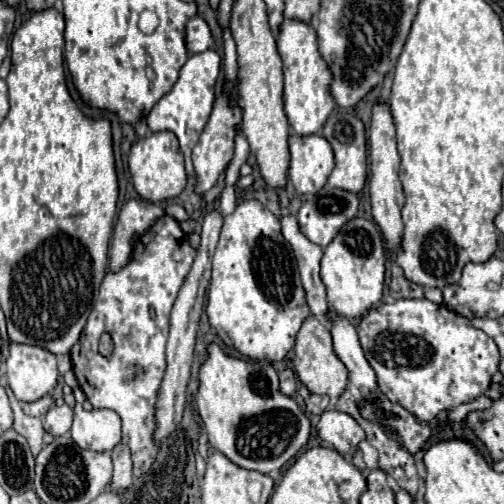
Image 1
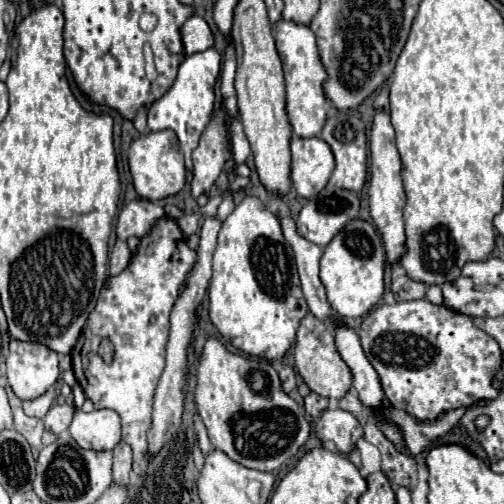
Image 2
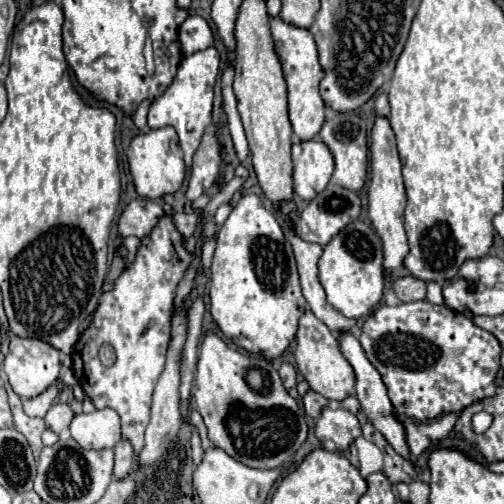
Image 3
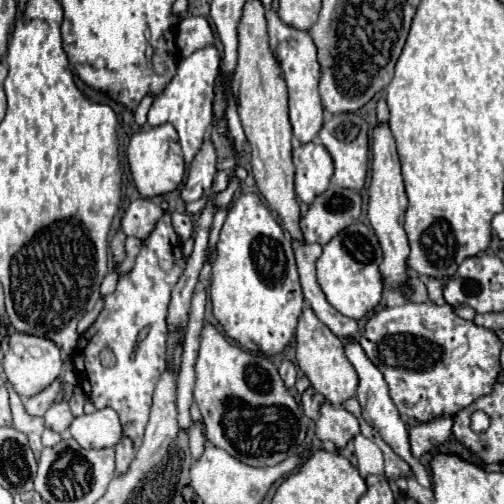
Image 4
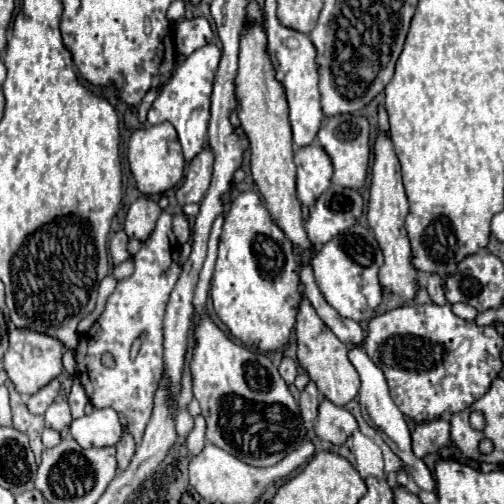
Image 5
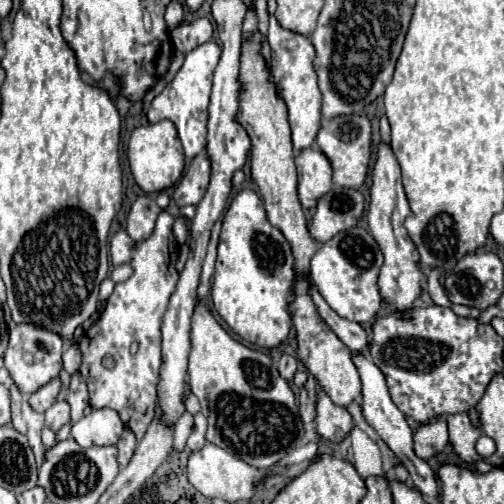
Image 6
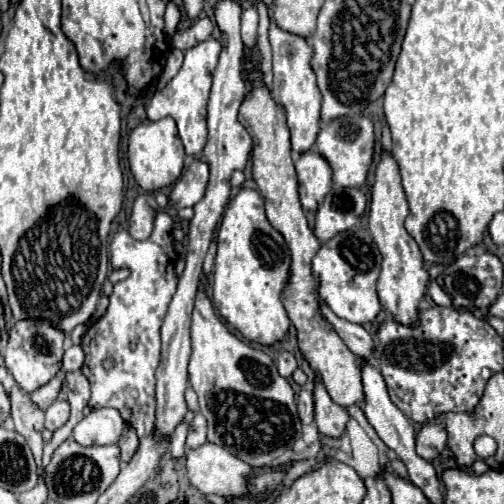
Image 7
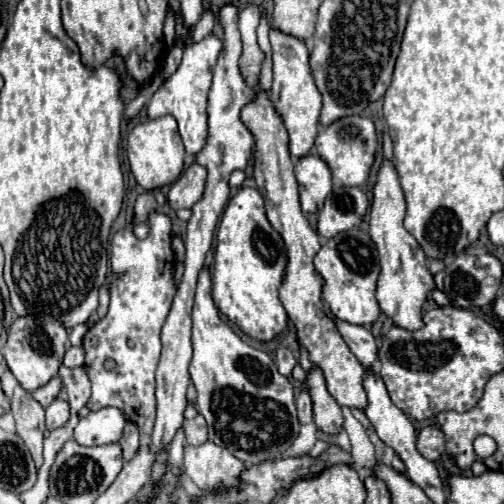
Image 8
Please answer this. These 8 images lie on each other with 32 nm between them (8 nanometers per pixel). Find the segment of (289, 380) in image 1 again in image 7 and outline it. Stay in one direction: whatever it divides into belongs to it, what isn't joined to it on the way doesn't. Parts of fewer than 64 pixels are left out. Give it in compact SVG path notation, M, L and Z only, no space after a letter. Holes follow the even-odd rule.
M280 350L280 356L278 356L278 372L280 372L280 376L284 376L284 378L290 380L296 368L298 368L296 358L294 358L290 352Z

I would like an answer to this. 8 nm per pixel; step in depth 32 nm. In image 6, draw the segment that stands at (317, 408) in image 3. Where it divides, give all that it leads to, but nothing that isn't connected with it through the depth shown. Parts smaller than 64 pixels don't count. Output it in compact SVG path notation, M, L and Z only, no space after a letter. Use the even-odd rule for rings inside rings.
M308 378L308 382L304 384L304 388L300 390L300 416L302 422L308 424L316 418L316 400L318 400L318 384L314 378Z

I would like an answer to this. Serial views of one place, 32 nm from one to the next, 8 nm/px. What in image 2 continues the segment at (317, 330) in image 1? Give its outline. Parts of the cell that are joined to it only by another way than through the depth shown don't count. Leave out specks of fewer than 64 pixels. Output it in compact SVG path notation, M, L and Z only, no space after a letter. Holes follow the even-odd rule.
M308 314L300 322L300 330L296 334L294 364L296 364L296 370L302 376L302 380L308 384L308 388L312 392L320 394L320 396L326 396L330 400L340 400L348 392L348 388L350 388L352 374L350 374L350 368L340 358L340 354L336 352L334 336L332 336L330 328L322 320L312 316L312 314Z

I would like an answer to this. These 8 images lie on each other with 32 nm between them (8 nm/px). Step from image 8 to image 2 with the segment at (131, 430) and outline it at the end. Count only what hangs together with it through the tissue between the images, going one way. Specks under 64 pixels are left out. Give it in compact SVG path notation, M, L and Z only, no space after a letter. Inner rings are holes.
M120 442L112 450L112 454L114 454L114 482L120 486L126 486L132 474L132 450L128 448L128 444Z

